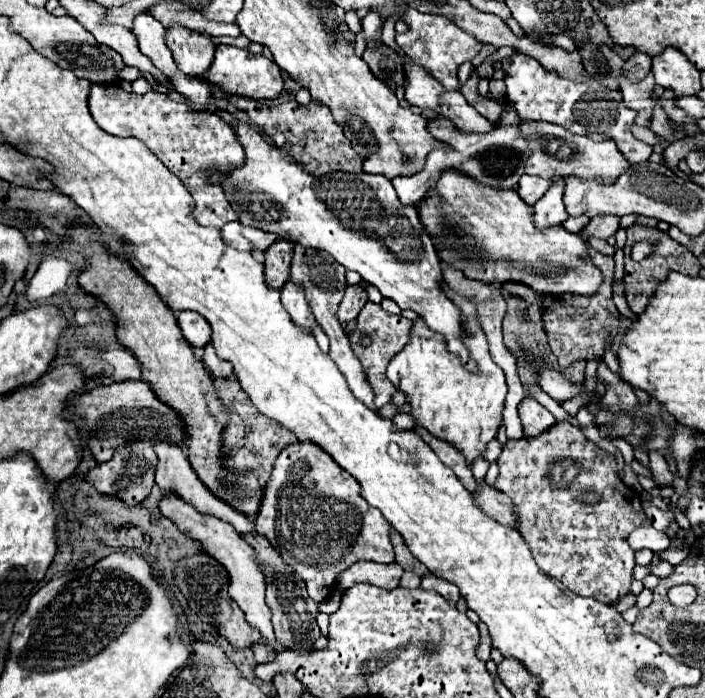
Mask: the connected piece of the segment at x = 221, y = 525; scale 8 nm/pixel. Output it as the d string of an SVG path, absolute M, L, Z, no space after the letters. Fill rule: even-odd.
M165 497L159 501L159 511L173 519L173 523L177 523L181 527L181 531L189 533L191 539L197 539L205 553L215 557L221 565L227 567L229 571L229 577L231 577L231 585L229 585L229 595L231 599L243 609L245 613L245 619L247 623L257 629L261 633L261 637L265 639L265 645L267 645L267 651L269 653L277 653L277 639L275 639L275 633L273 633L273 625L271 625L271 609L269 605L265 603L265 573L263 573L263 567L259 565L257 557L255 557L255 549L225 521L217 519L217 517L211 517L211 515L201 515L197 513L189 503L177 499L177 497Z

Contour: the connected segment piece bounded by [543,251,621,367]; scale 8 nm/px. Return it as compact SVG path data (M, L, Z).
M589 251L589 257L593 259L593 265L601 269L605 275L605 283L601 285L601 291L597 295L545 295L545 307L543 307L543 325L549 337L549 347L553 355L557 357L561 367L567 367L573 361L579 359L591 359L591 357L603 357L605 349L615 341L619 335L619 311L613 303L613 293L611 293L611 281L613 281L613 271L615 271L615 261L613 257L607 257L599 251Z

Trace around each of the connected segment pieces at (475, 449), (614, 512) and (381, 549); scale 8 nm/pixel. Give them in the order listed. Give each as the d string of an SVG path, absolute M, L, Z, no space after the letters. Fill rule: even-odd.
M443 283L443 291L461 309L461 325L465 333L463 343L479 371L467 371L459 357L453 355L445 343L441 343L441 333L431 331L419 317L413 323L409 343L387 365L387 377L397 385L397 389L407 393L411 415L417 419L417 423L437 439L455 445L459 451L463 451L467 463L471 463L475 457L483 455L485 445L497 435L499 423L503 419L501 413L505 405L507 383L503 369L493 363L489 355L489 343L477 315L477 305L471 299L459 295L447 283Z
M557 421L549 431L537 437L509 439L497 463L499 477L495 481L495 487L513 501L517 513L517 531L531 549L535 563L547 575L559 579L577 595L595 597L603 603L617 603L621 597L631 593L633 567L637 563L635 551L629 547L627 537L631 531L643 527L647 515L643 511L641 499L633 499L635 491L629 489L617 475L615 455L589 441L583 435L581 427L573 427L567 421ZM581 491L597 491L603 499L597 507L581 507L581 503L577 503L577 495Z
M293 443L285 447L275 461L271 473L271 491L267 487L263 505L257 513L255 527L257 533L263 535L273 549L277 549L277 553L293 569L293 573L305 581L309 597L317 603L321 603L327 595L333 593L329 589L337 585L339 575L353 563L365 559L365 561L377 561L389 565L395 561L389 521L381 515L381 511L367 505L359 491L361 491L359 481L351 477L347 471L343 471L315 443Z

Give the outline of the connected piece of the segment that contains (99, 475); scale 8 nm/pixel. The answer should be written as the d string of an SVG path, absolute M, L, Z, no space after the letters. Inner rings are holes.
M137 441L119 447L111 461L93 467L87 473L87 481L101 493L117 495L127 503L141 503L151 493L151 487L155 485L155 465L157 465L157 455L153 451L153 445L145 441Z

